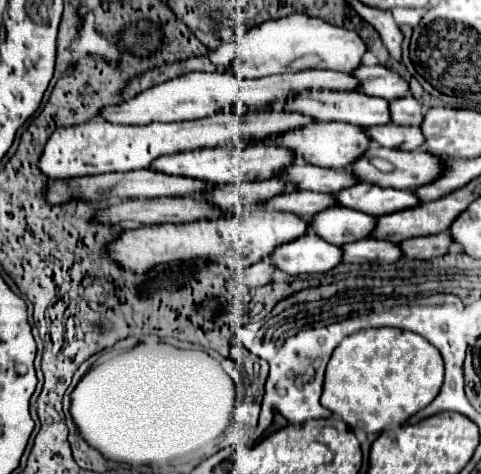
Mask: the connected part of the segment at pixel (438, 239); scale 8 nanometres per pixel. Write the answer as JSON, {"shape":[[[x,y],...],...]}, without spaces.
{"shape":[[[438,233],[434,237],[418,237],[410,241],[402,241],[400,247],[404,251],[404,257],[412,259],[434,259],[442,257],[450,251],[454,239],[450,233]]]}

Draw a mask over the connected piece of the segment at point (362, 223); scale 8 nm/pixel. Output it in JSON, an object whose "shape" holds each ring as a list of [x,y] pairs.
{"shape":[[[330,207],[310,219],[310,229],[314,229],[324,241],[342,247],[346,243],[368,239],[374,233],[376,223],[378,217],[374,215],[348,207]]]}

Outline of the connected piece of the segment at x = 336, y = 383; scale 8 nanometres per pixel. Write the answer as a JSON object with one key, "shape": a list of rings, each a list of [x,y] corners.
{"shape":[[[378,327],[378,329],[364,329],[348,335],[332,353],[332,359],[326,369],[322,405],[336,415],[340,415],[352,429],[360,427],[366,433],[378,433],[388,427],[404,423],[410,415],[418,413],[426,405],[430,405],[436,395],[440,393],[444,381],[444,359],[440,351],[428,343],[424,337],[394,329],[394,327]]]}

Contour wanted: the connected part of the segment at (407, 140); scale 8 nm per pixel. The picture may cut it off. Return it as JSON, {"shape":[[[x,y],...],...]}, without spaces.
{"shape":[[[378,125],[374,129],[366,129],[372,141],[380,143],[382,147],[394,147],[394,149],[422,149],[426,145],[426,137],[420,127],[410,127],[410,125]]]}

